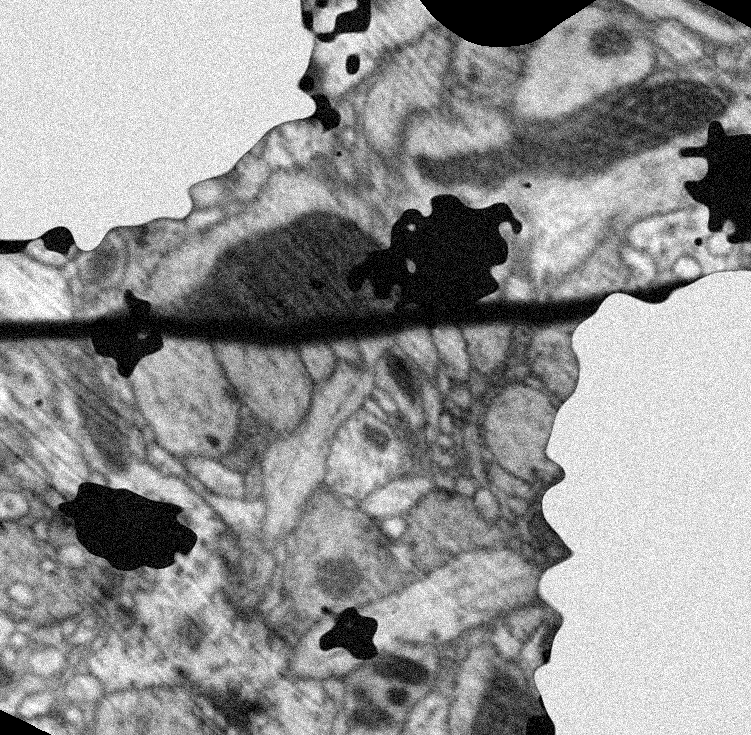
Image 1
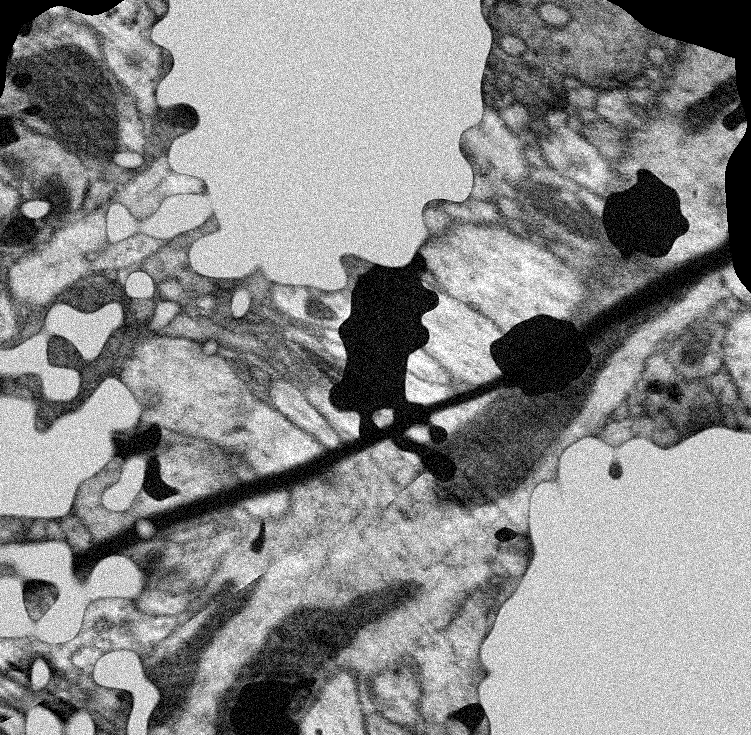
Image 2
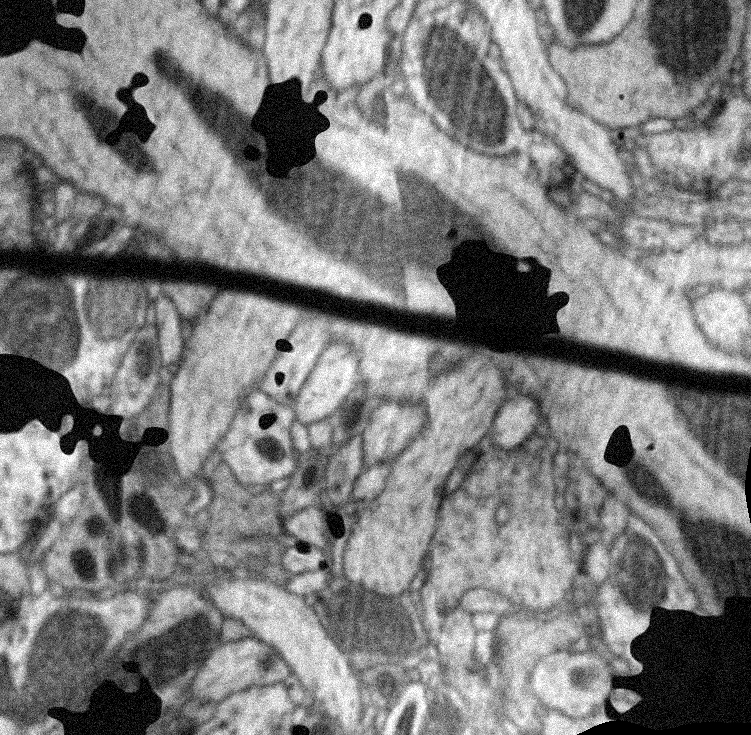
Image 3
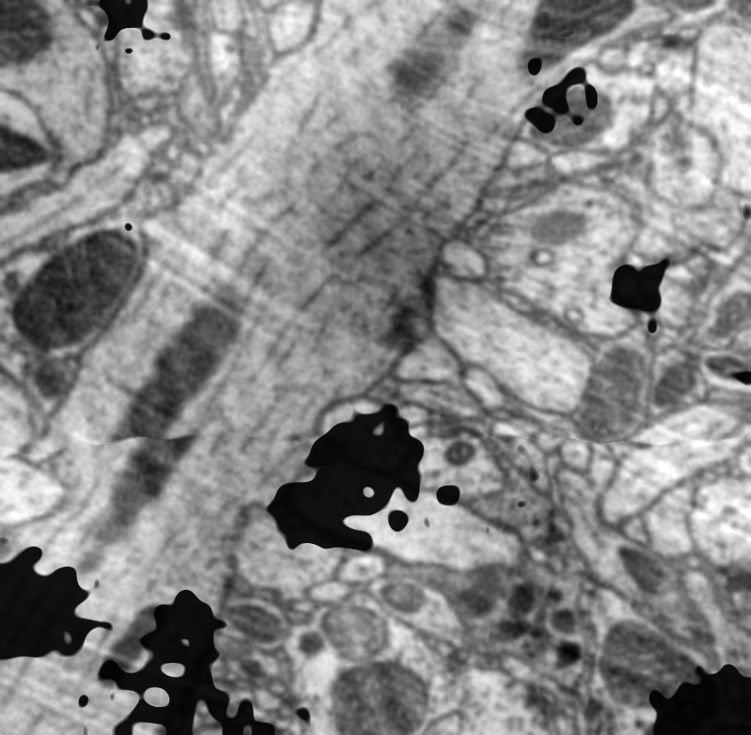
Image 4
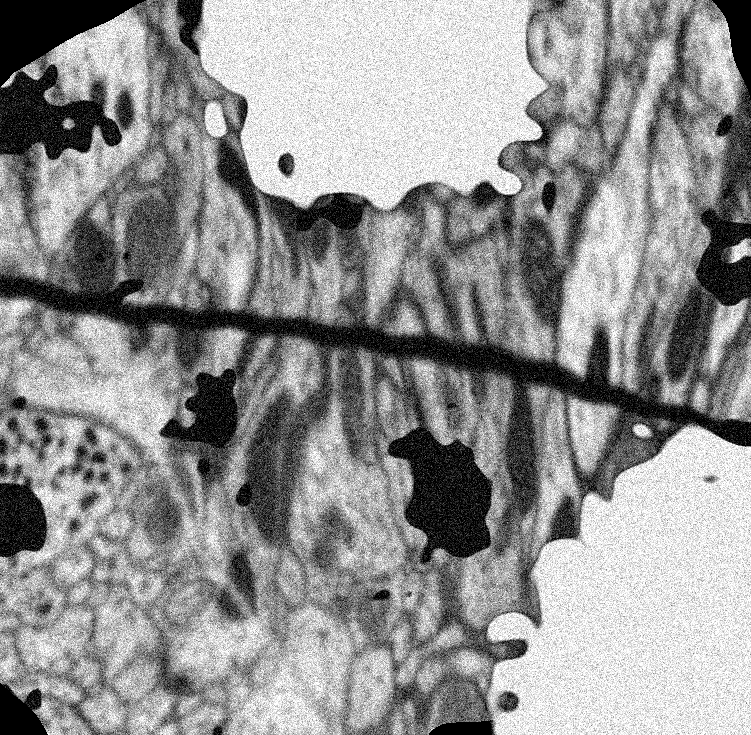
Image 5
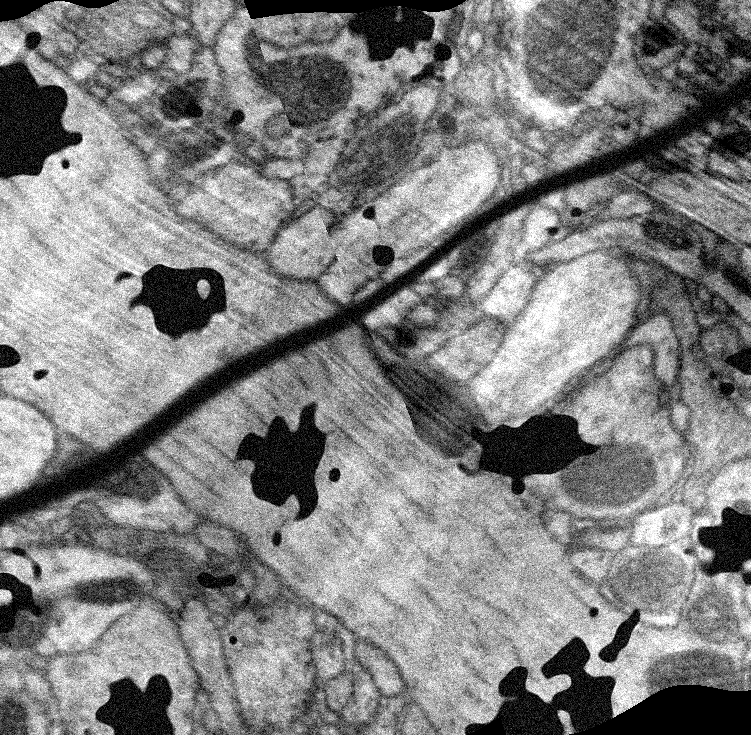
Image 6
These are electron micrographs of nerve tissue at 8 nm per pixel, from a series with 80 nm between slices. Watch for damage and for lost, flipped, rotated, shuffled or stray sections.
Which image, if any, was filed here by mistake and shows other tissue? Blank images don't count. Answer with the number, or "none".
5

